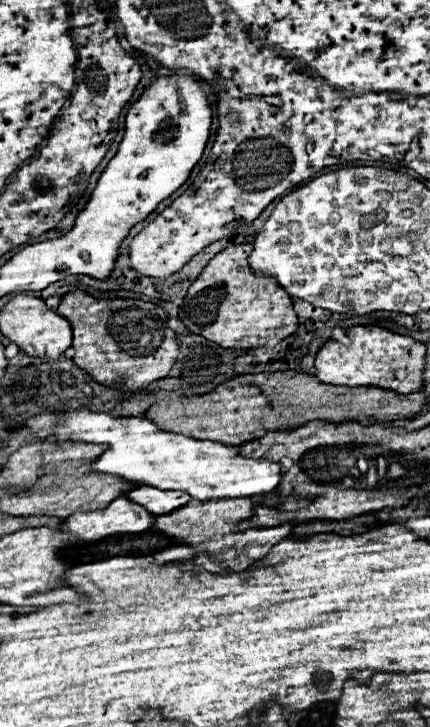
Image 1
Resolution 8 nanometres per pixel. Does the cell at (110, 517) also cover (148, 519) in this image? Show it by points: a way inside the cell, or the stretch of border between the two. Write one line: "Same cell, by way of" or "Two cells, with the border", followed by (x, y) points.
Same cell, by way of (132, 526)

